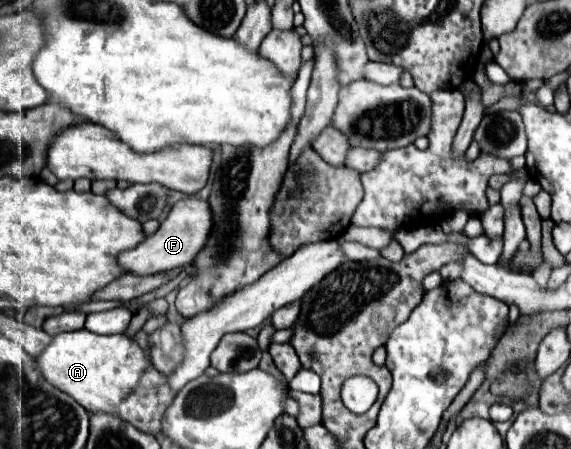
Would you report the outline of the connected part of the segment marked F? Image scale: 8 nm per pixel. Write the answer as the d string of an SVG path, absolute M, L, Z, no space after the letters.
M186 198L172 206L168 218L160 228L140 242L136 248L126 250L118 256L118 264L132 274L154 274L172 268L182 268L192 264L200 254L200 248L208 242L208 232L212 232L212 212L208 212L208 202L198 198Z

